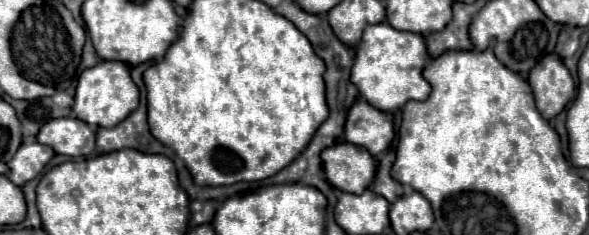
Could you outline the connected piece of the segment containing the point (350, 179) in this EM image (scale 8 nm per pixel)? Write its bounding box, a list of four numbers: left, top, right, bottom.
[322,141,376,193]

